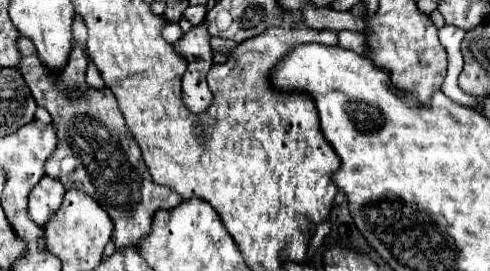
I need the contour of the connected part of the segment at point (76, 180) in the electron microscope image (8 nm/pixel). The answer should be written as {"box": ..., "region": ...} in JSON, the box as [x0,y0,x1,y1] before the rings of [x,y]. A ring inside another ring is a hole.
{"box":[18,37,182,247],"region":[[[22,37],[18,41],[18,45],[20,45],[20,53],[22,53],[20,71],[24,75],[24,81],[28,83],[36,103],[42,105],[52,115],[52,125],[54,125],[56,135],[58,135],[58,147],[46,161],[46,175],[60,179],[66,189],[80,189],[80,191],[88,193],[92,199],[96,199],[100,203],[100,207],[114,221],[114,235],[112,237],[116,241],[116,247],[122,247],[122,245],[136,247],[140,243],[140,239],[150,233],[154,211],[174,209],[182,199],[178,197],[178,193],[174,193],[174,189],[166,189],[164,185],[158,185],[152,181],[148,167],[142,159],[140,147],[136,145],[134,137],[130,135],[128,127],[124,125],[124,117],[120,115],[120,109],[116,105],[112,91],[110,89],[94,89],[86,83],[88,61],[86,61],[86,49],[80,43],[76,43],[72,39],[72,51],[70,51],[68,63],[58,73],[50,73],[50,69],[46,69],[46,65],[42,65],[42,61],[38,61],[38,53],[36,53],[34,43],[30,39]],[[76,89],[82,91],[82,97],[72,95],[72,93],[76,93]]]}

